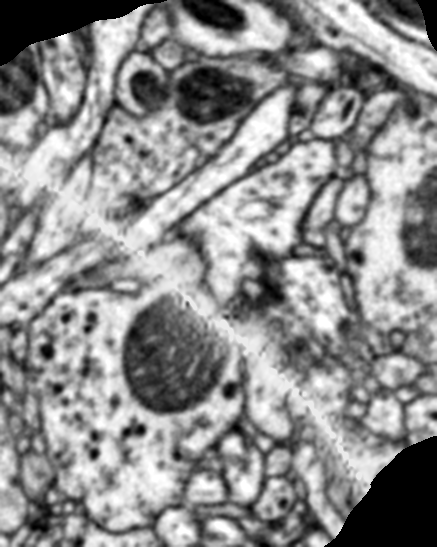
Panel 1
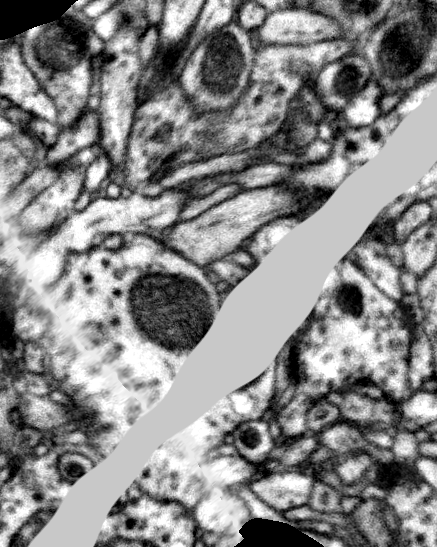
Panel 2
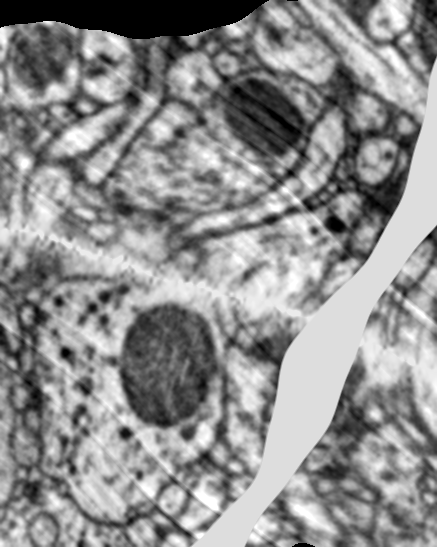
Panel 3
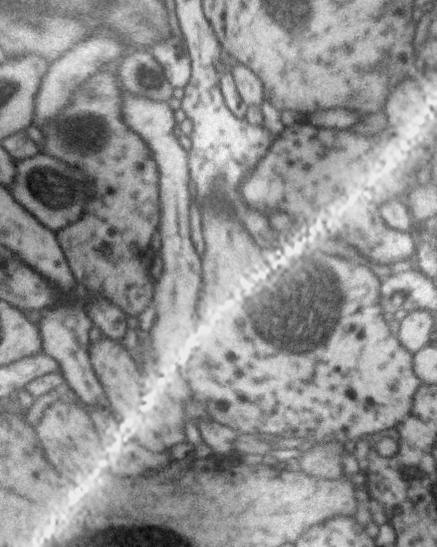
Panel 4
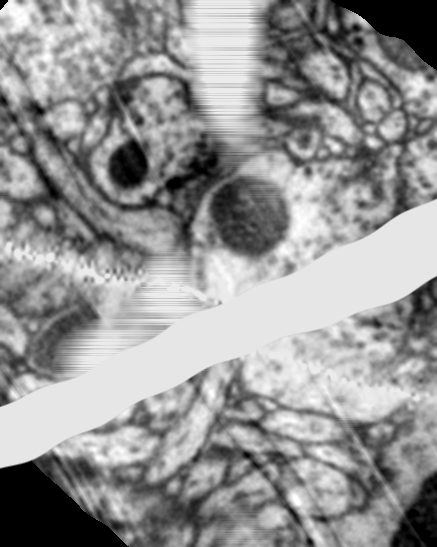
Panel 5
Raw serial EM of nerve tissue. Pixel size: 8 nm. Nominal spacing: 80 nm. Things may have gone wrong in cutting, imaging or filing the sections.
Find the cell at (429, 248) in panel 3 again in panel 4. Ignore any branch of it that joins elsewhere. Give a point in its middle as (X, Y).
(251, 89)

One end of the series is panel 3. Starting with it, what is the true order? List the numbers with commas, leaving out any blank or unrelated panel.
3, 1, 4, 2, 5

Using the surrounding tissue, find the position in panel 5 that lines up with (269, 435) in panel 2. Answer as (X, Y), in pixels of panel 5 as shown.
(293, 125)

